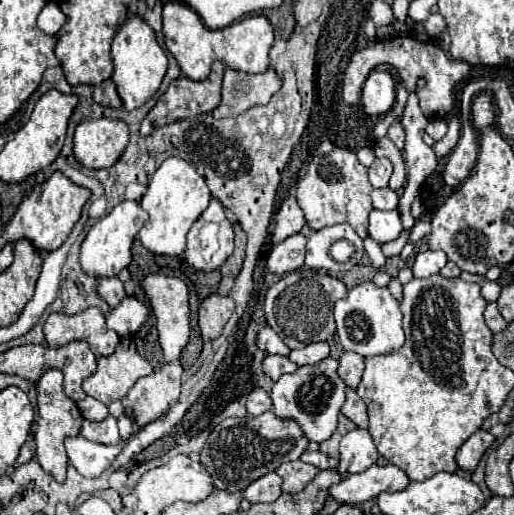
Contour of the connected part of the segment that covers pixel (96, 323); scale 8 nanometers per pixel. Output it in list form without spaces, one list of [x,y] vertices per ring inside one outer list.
[[[98,307],[86,309],[76,317],[52,313],[44,325],[44,335],[50,347],[62,347],[70,341],[84,339],[96,357],[114,353],[120,337],[106,327],[106,319]]]

